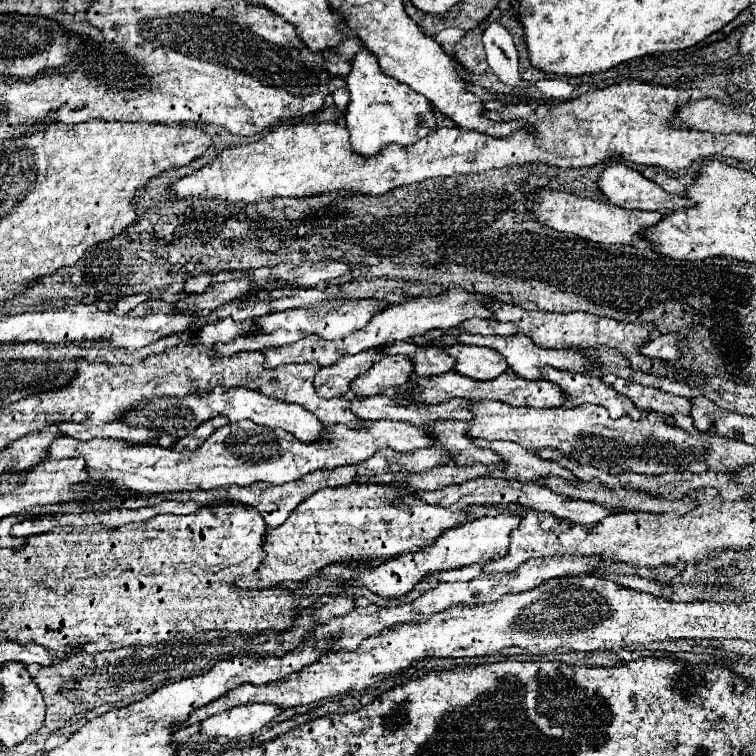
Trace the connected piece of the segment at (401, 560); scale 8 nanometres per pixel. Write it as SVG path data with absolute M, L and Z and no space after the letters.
M492 511L492 515L478 517L470 523L464 523L460 527L452 527L436 539L430 547L424 547L416 553L404 553L398 559L390 559L378 567L372 567L368 571L354 573L350 579L346 579L344 587L366 587L374 595L380 595L384 599L394 599L410 593L416 583L420 583L424 577L450 571L450 569L462 569L474 563L486 563L502 559L508 553L510 547L510 533L520 525L520 513L514 511Z

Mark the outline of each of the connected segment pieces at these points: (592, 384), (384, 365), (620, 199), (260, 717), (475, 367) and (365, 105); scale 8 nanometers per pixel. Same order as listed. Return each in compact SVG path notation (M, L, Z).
M544 367L544 375L540 375L540 377L556 383L560 387L560 391L564 391L564 397L572 407L584 405L584 403L602 405L604 409L608 409L612 419L622 417L622 415L628 415L632 419L642 419L648 415L644 411L636 411L634 403L628 397L612 391L612 387L606 387L604 381L598 377L556 371L554 367Z
M386 355L384 359L376 361L364 375L356 377L350 383L350 389L358 397L374 397L392 387L400 387L412 375L412 361L404 359L404 355Z
M608 163L602 173L598 175L598 189L608 197L612 205L624 207L624 209L644 209L644 211L660 211L660 213L670 213L680 207L690 207L692 203L686 197L680 195L670 195L662 187L658 187L654 181L646 179L638 171L626 167L624 163Z
M264 703L232 707L220 715L212 715L206 721L202 721L202 733L206 737L230 737L230 739L244 737L260 731L280 713L282 713L280 707Z
M448 345L444 347L444 351L456 359L454 371L476 381L496 379L508 369L508 365L504 363L504 357L500 357L496 351L490 351L488 347Z
M360 49L354 55L352 71L346 75L346 87L350 93L346 127L350 131L352 149L358 155L372 157L388 143L398 143L402 147L412 145L436 125L430 101L424 95L412 91L408 85L384 75L376 57L366 49Z

